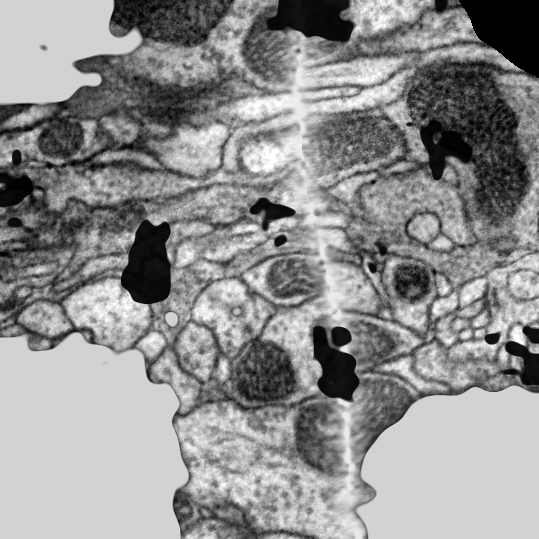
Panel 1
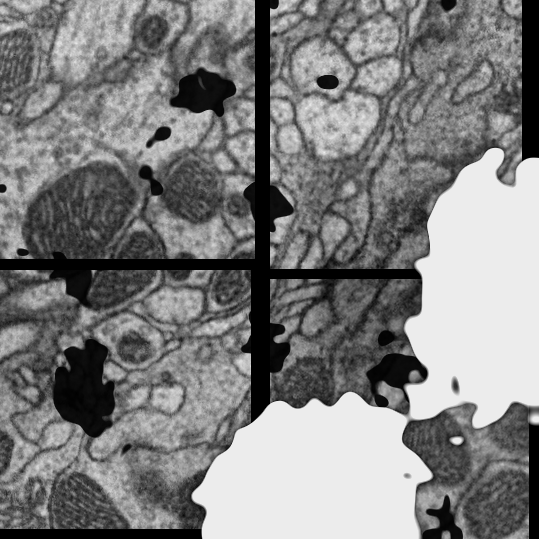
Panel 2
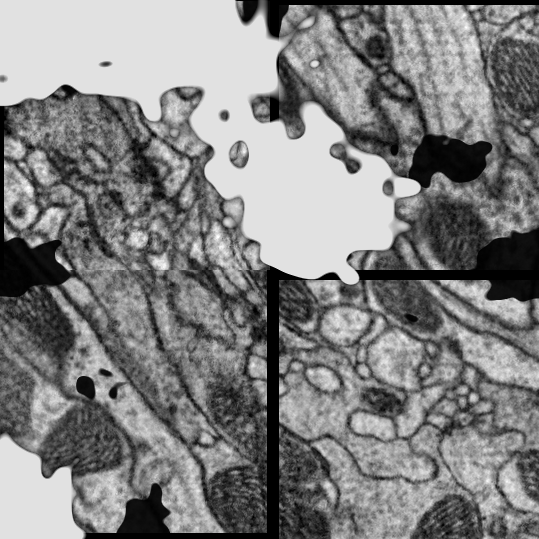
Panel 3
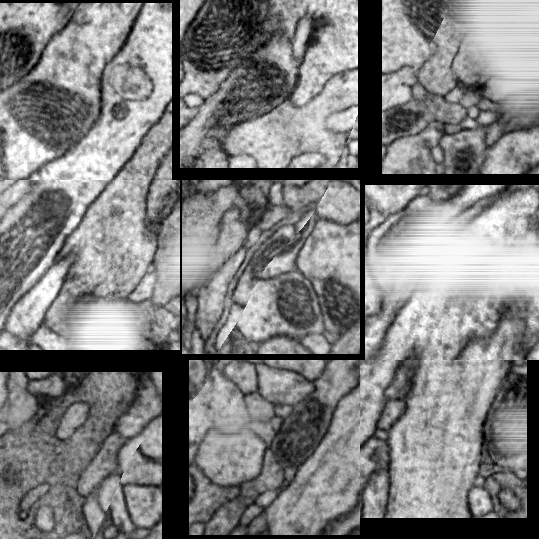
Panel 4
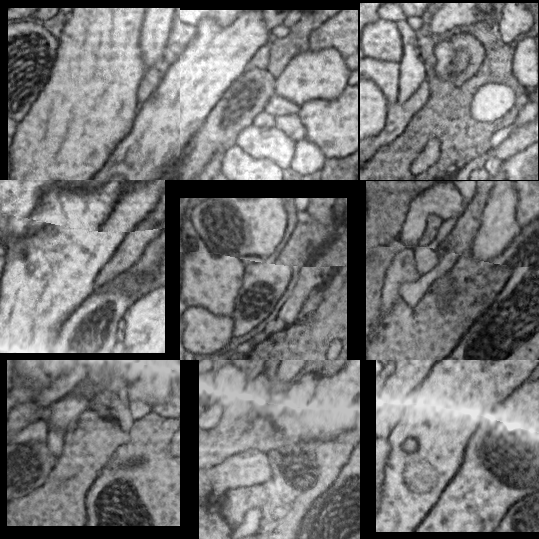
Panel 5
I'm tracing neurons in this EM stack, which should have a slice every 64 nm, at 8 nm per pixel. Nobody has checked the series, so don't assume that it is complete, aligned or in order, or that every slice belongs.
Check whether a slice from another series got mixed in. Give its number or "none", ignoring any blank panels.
none

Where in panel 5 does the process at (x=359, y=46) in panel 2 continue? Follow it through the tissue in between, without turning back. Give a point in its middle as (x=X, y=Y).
(x=381, y=41)

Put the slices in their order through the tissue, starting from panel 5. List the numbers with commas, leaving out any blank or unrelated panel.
5, 4, 3, 2, 1

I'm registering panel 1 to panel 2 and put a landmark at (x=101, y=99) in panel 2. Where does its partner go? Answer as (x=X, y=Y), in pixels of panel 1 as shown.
(x=257, y=501)

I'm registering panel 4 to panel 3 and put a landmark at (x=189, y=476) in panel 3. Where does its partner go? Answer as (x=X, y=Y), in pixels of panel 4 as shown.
(x=164, y=79)

